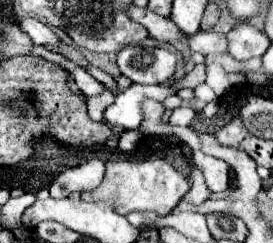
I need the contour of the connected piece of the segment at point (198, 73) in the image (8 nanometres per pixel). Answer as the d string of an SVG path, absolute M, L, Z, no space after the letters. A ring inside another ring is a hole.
M196 65L184 79L176 81L170 88L178 91L182 89L182 87L198 87L198 85L204 83L204 79L206 79L206 69L204 69L204 65Z

